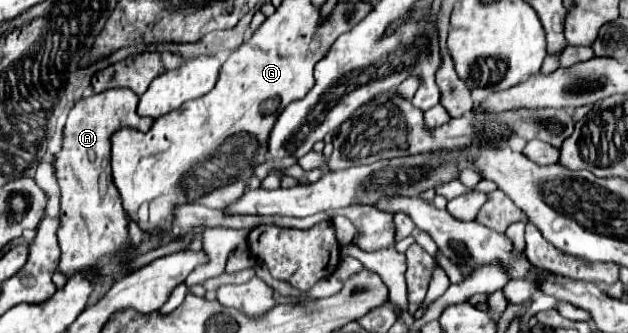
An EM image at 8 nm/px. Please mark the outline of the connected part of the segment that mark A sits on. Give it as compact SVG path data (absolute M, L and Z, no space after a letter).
M113 88L81 98L67 116L63 148L55 154L57 184L61 188L61 228L57 230L61 246L59 270L67 276L93 266L99 266L105 276L117 276L129 262L121 258L119 262L115 260L115 254L129 244L129 234L121 196L111 180L111 136L123 126L141 132L153 126L151 118L137 114L137 102L139 96L129 88Z

